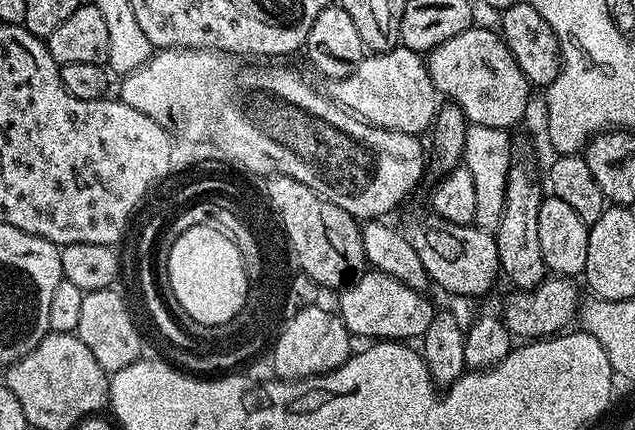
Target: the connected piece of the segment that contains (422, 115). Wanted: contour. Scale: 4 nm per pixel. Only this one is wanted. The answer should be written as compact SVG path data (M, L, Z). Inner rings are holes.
M398 46L389 52L375 52L358 62L356 70L332 85L331 96L346 112L361 117L376 128L417 136L437 116L439 93L431 82L426 61L410 48Z

